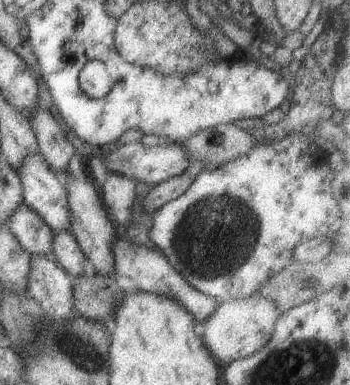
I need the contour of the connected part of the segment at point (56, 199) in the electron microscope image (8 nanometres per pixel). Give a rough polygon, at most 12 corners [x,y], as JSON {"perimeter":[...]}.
{"perimeter":[[40,152],[18,170],[23,197],[54,233],[71,230],[65,183]]}

